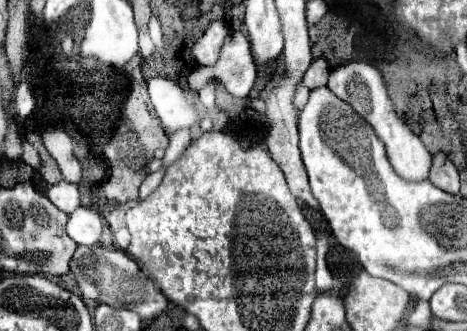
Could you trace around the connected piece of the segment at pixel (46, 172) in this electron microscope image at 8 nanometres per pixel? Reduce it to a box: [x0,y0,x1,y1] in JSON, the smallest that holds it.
[36,144,62,186]

